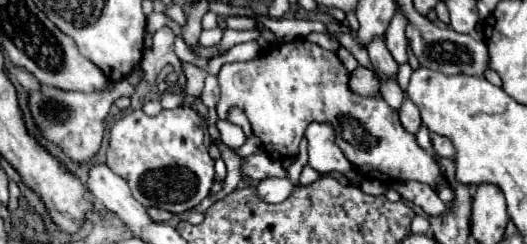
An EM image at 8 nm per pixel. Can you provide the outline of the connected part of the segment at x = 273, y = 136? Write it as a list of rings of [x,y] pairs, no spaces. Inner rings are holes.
[[[297,38],[293,42],[279,42],[271,50],[259,54],[247,62],[223,64],[219,74],[221,98],[217,102],[217,116],[227,118],[231,106],[239,106],[247,112],[253,132],[261,138],[263,148],[271,158],[285,160],[299,154],[299,142],[305,128],[311,122],[331,122],[331,118],[349,118],[359,124],[367,134],[373,134],[373,142],[367,150],[347,142],[345,154],[363,178],[375,178],[383,184],[393,182],[421,182],[433,190],[439,188],[439,180],[445,180],[437,160],[427,154],[415,140],[415,134],[407,132],[399,122],[399,114],[393,112],[383,98],[361,98],[349,90],[349,72],[339,62],[337,54],[323,50]]]

